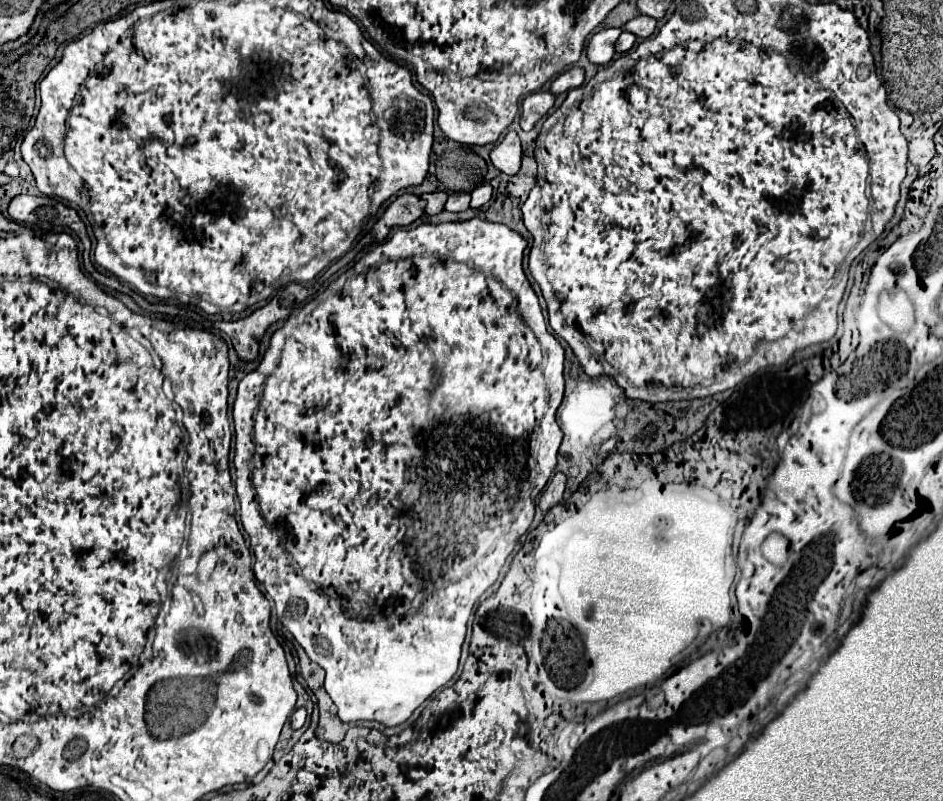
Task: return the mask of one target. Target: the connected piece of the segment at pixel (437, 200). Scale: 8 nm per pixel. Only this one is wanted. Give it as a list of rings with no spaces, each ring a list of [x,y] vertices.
[[[431,192],[431,194],[423,194],[421,198],[427,202],[425,212],[427,212],[429,216],[433,216],[433,214],[439,214],[439,212],[443,210],[445,200],[447,200],[447,194],[445,194],[445,192]]]

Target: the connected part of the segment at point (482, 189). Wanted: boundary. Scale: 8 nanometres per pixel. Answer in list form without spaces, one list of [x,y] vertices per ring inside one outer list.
[[[481,184],[471,192],[471,208],[481,208],[485,202],[489,202],[493,188],[489,184]]]

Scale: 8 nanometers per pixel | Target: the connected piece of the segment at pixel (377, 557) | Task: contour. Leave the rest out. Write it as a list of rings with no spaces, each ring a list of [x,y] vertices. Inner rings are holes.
[[[473,218],[473,220],[467,220],[467,222],[447,222],[447,224],[419,224],[417,228],[411,228],[411,230],[397,230],[397,232],[393,232],[385,242],[381,242],[379,246],[375,246],[373,250],[369,250],[367,254],[363,254],[347,272],[343,272],[339,278],[335,278],[321,294],[313,296],[313,300],[309,300],[305,306],[293,310],[289,316],[289,320],[285,322],[285,324],[289,325],[279,328],[279,330],[271,336],[269,348],[267,348],[267,352],[265,352],[261,364],[259,364],[253,372],[249,372],[249,374],[239,382],[237,398],[235,398],[235,404],[233,404],[233,424],[235,424],[235,458],[233,458],[233,468],[235,468],[237,500],[239,500],[239,508],[241,508],[241,524],[243,524],[245,532],[249,534],[251,550],[253,550],[253,554],[255,554],[255,566],[253,566],[255,580],[257,580],[257,582],[263,586],[263,590],[273,598],[277,618],[279,618],[281,624],[295,636],[295,640],[303,646],[303,650],[305,650],[305,654],[309,656],[309,660],[311,660],[311,662],[317,662],[317,664],[327,672],[327,676],[325,676],[325,690],[327,690],[327,694],[331,696],[331,700],[335,702],[335,706],[337,706],[337,710],[339,710],[337,714],[339,714],[341,722],[375,720],[375,722],[381,722],[381,724],[385,724],[385,726],[403,724],[403,722],[413,714],[413,710],[415,710],[417,706],[421,706],[435,690],[439,690],[441,686],[445,686],[445,684],[453,678],[453,674],[457,672],[457,664],[459,664],[459,656],[461,656],[461,644],[463,644],[463,640],[465,640],[467,620],[469,620],[469,616],[471,616],[471,608],[473,608],[475,600],[477,600],[489,586],[495,584],[495,580],[499,577],[499,570],[503,568],[505,560],[507,560],[511,552],[514,551],[517,540],[529,530],[529,526],[531,526],[531,522],[533,522],[533,514],[535,514],[535,500],[537,500],[539,492],[545,488],[547,480],[551,478],[551,474],[553,474],[553,470],[555,470],[557,450],[559,450],[559,444],[561,444],[561,440],[563,440],[563,432],[561,432],[561,428],[559,428],[557,422],[555,422],[555,412],[557,412],[557,408],[559,408],[559,404],[561,404],[561,400],[563,400],[563,360],[565,360],[565,356],[563,356],[561,344],[555,340],[553,334],[547,332],[542,309],[541,306],[539,306],[539,298],[537,298],[537,294],[533,292],[533,288],[531,288],[531,284],[529,284],[527,276],[525,276],[523,266],[521,266],[521,262],[523,262],[523,250],[525,250],[525,248],[527,248],[527,242],[521,238],[521,234],[517,234],[517,232],[511,230],[509,226],[505,226],[505,224],[493,224],[493,222],[479,220],[479,218]],[[421,254],[439,254],[439,256],[449,256],[449,258],[411,258],[411,256],[421,256]],[[269,528],[281,530],[283,536],[285,536],[285,540],[289,540],[289,542],[293,544],[293,548],[291,548],[289,552],[291,552],[293,560],[297,562],[301,574],[295,570],[295,566],[293,566],[293,562],[291,562],[291,558],[289,558],[289,554],[287,554],[283,542],[281,542]],[[311,582],[317,584],[323,592],[327,592],[329,596],[333,596],[333,598],[337,598],[337,600],[347,600],[347,602],[359,604],[359,606],[361,606],[361,608],[359,608],[359,614],[369,616],[369,618],[351,618],[349,614],[343,612],[343,608],[339,606],[337,600],[329,598],[329,596],[323,594],[323,592],[317,592]],[[395,602],[401,602],[401,604],[403,604],[405,608],[409,608],[409,610],[417,610],[419,606],[421,606],[421,608],[419,608],[419,612],[409,614],[409,616],[375,614],[375,612],[379,612],[379,610],[385,610],[385,608],[393,606]]]

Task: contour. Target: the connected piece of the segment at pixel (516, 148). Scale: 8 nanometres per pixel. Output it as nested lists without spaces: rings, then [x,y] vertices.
[[[509,130],[505,134],[505,138],[491,150],[489,158],[491,158],[491,164],[499,172],[503,172],[507,176],[513,176],[513,174],[519,172],[521,154],[523,154],[521,152],[521,140],[519,140],[519,136],[513,130]]]

